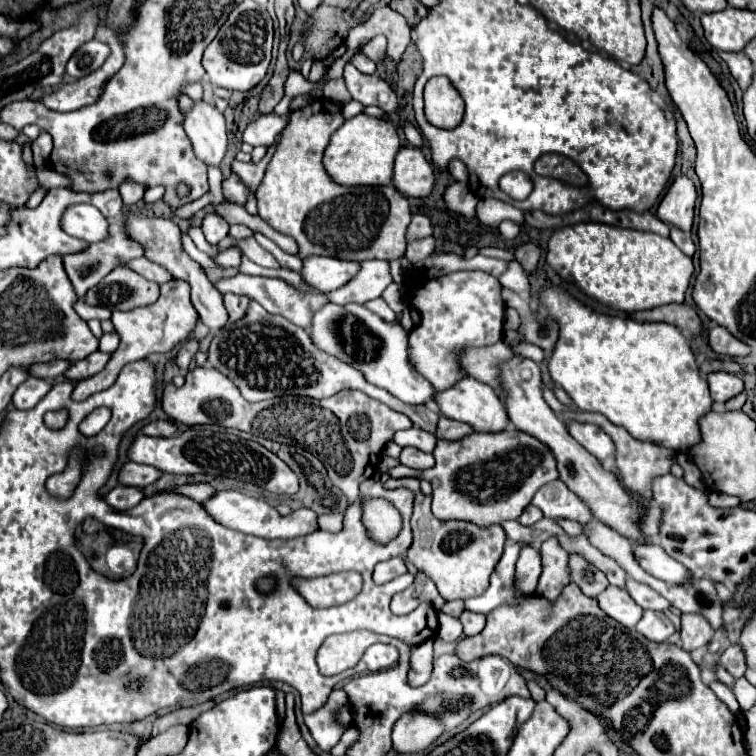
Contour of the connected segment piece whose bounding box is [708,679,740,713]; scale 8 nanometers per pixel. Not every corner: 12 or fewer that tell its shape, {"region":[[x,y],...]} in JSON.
{"region":[[714,679],[708,687],[730,707],[732,713],[740,705],[728,685]]}

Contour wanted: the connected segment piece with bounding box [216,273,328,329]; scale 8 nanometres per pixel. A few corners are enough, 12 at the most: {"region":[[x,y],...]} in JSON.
{"region":[[238,273],[216,285],[310,329],[326,293]]}

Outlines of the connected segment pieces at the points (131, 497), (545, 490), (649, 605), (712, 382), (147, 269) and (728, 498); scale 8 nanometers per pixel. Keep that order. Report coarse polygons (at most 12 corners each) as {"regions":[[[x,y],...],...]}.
{"regions":[[[114,487],[102,499],[128,511],[144,499],[136,487]],[[560,479],[538,489],[532,505],[548,519],[582,525],[592,511]],[[628,581],[626,589],[644,610],[668,609],[670,603],[648,585]],[[710,373],[712,399],[726,403],[744,391],[732,373]],[[146,257],[132,259],[126,267],[142,277],[164,283],[172,279],[166,269]],[[710,493],[712,507],[738,507],[742,501],[724,493]]]}

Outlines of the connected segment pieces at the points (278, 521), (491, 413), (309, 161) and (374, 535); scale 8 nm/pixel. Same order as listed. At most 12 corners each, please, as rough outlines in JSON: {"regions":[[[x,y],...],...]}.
{"regions":[[[216,491],[202,507],[224,527],[290,539],[318,529],[312,509],[282,517],[262,499]],[[472,377],[436,393],[442,415],[478,433],[510,423],[490,385]],[[336,105],[292,111],[256,189],[300,257],[400,259],[410,203],[322,165]],[[364,499],[362,523],[380,545],[402,529],[398,509],[386,499]]]}

